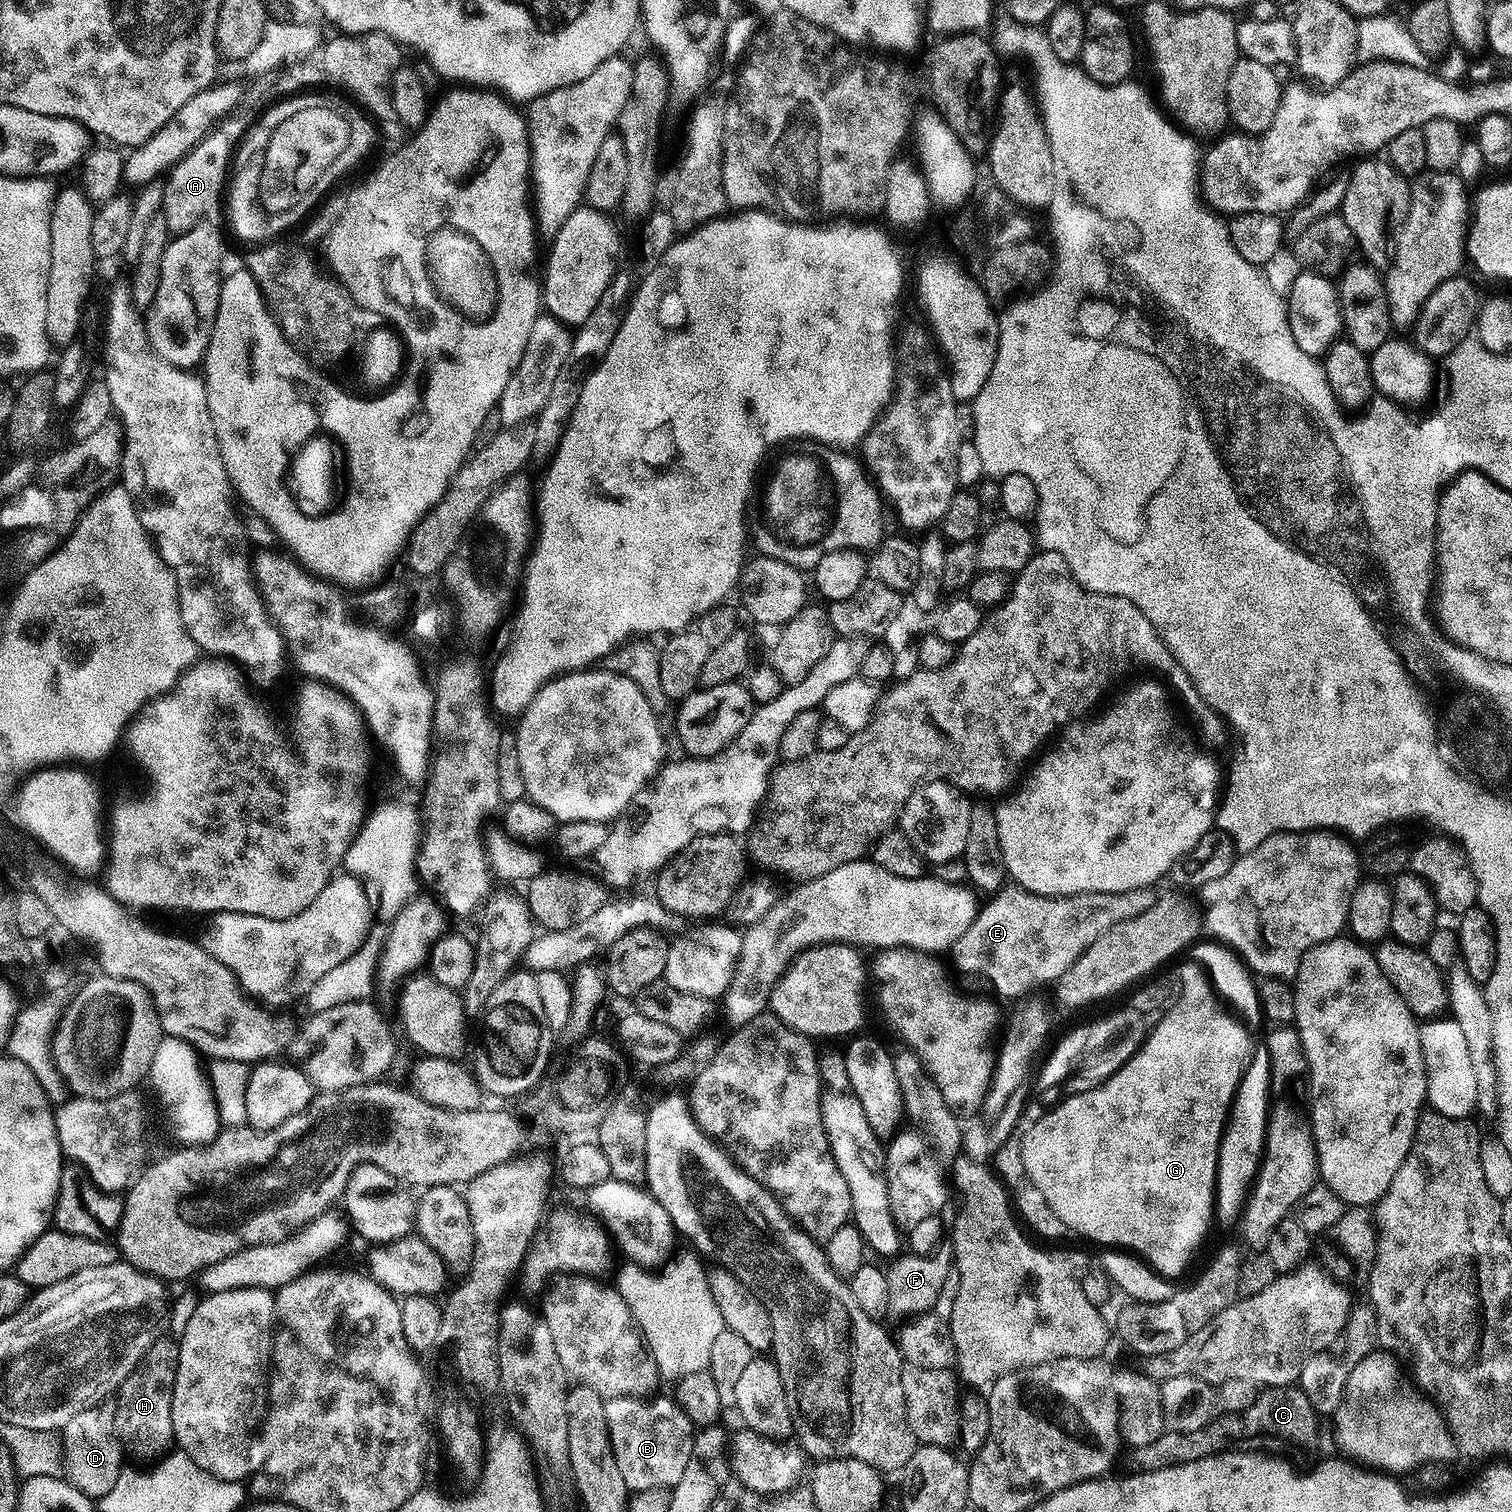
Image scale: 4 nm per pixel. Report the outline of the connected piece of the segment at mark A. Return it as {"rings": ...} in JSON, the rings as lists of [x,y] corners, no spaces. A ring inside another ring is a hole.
{"rings":[[[212,130],[171,167],[164,180],[162,209],[169,233],[189,232],[209,215],[208,211],[219,200],[221,203],[222,193],[225,191],[226,181],[230,176],[230,161],[233,156],[234,140],[231,140],[224,132]]]}

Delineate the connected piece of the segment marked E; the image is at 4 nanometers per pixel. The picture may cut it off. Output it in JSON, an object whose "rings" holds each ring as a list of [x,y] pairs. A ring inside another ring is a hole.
{"rings":[[[1005,886],[987,897],[988,905],[977,911],[974,922],[970,922],[970,930],[952,945],[950,955],[962,971],[985,976],[996,987],[997,997],[1018,998],[1034,984],[1051,985],[1059,980],[1098,937],[1110,930],[1110,926],[1148,910],[1158,899],[1156,891],[1151,887],[1043,896],[1019,886]]]}

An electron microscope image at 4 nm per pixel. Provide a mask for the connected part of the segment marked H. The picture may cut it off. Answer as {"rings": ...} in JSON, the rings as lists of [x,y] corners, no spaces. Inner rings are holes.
{"rings":[[[157,1338],[142,1354],[138,1366],[120,1384],[114,1393],[116,1401],[116,1413],[114,1414],[114,1430],[116,1438],[120,1441],[120,1447],[128,1452],[136,1460],[152,1460],[163,1457],[173,1447],[174,1437],[168,1433],[168,1423],[172,1421],[172,1391],[176,1381],[176,1367],[178,1366],[179,1343],[175,1339]]]}

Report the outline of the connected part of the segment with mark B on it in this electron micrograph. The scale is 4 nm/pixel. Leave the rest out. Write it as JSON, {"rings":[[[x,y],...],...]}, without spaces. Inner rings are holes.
{"rings":[[[671,1395],[659,1396],[651,1400],[639,1396],[619,1396],[604,1402],[606,1430],[610,1446],[614,1450],[614,1462],[618,1462],[618,1470],[622,1474],[622,1479],[626,1481],[629,1493],[655,1488],[673,1488],[678,1478],[682,1478],[686,1461],[690,1459],[694,1425]]]}

